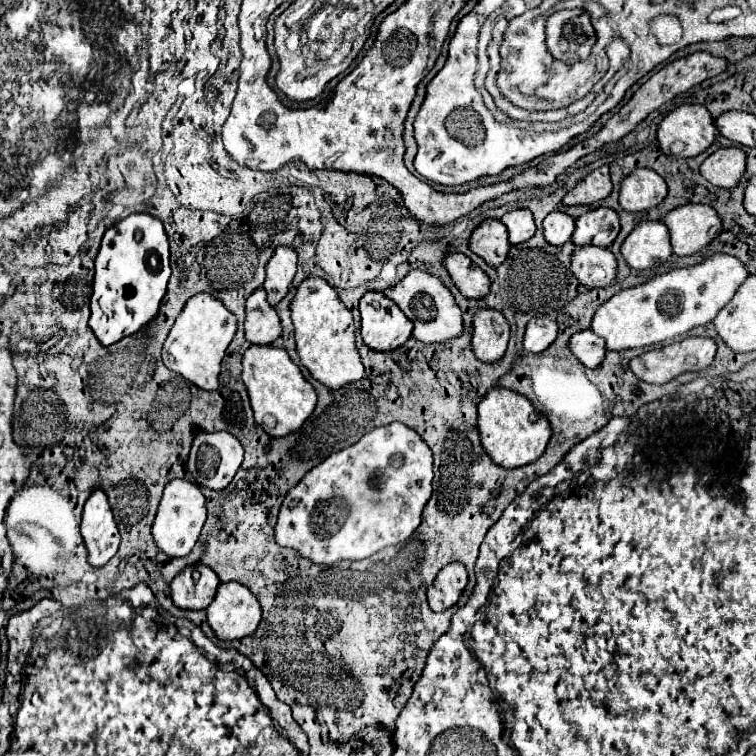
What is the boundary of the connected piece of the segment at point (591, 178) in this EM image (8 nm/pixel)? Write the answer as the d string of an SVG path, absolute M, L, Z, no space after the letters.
M603 165L591 175L587 175L583 181L579 181L563 199L563 205L591 205L595 201L605 199L611 193L611 177L609 167Z

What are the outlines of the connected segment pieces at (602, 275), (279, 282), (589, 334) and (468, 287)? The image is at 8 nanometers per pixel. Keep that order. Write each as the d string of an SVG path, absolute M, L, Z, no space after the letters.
M577 247L571 259L571 271L585 287L609 287L617 275L617 261L605 247Z
M277 247L267 263L267 279L263 283L267 301L277 305L289 291L291 281L297 273L297 253L291 247Z
M591 329L579 331L577 335L573 335L569 341L569 347L571 347L573 355L589 369L599 367L607 353L603 339L599 335L595 335Z
M453 253L445 257L445 269L449 271L451 279L455 281L457 289L467 299L483 299L491 291L489 277L473 265L473 261L463 253Z

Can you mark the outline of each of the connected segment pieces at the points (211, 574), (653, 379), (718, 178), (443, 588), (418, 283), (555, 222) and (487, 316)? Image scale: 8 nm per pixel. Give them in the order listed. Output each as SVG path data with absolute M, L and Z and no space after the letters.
M207 565L185 567L171 581L171 597L179 609L207 609L219 587L217 573Z
M687 337L647 351L631 361L633 373L647 383L669 383L681 373L701 371L713 363L717 345L707 337Z
M721 147L703 161L701 175L715 187L733 189L743 177L745 165L747 153L741 147Z
M451 563L435 577L435 583L427 591L429 607L433 611L445 611L453 607L467 587L469 575L463 563Z
M415 269L407 277L403 277L393 289L387 289L385 295L393 299L407 315L407 319L413 323L413 337L421 343L445 343L463 333L463 313L455 303L451 291L439 277Z
M553 211L545 217L543 229L545 229L545 241L551 245L563 245L571 239L575 227L575 219L563 211Z
M481 309L473 319L473 353L483 363L495 363L505 355L509 343L509 323L495 309Z

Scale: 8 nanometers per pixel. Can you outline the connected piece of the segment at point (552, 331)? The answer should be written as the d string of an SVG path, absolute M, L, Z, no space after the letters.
M535 317L527 323L527 331L525 331L525 339L523 339L523 347L527 353L541 353L545 351L555 339L557 339L557 323L549 317Z

